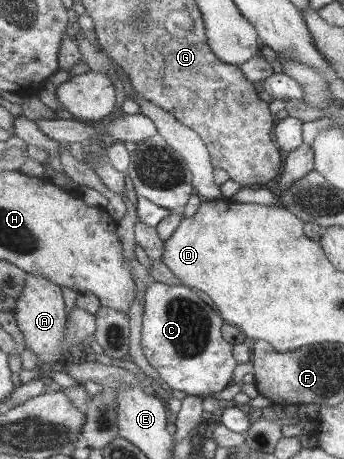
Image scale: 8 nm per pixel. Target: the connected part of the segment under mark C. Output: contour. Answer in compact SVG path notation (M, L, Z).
M153 281L145 297L141 348L149 364L172 389L199 397L202 394L218 394L229 387L234 370L239 364L234 356L234 344L224 338L225 324L226 320L222 315L206 304L194 290L190 290L190 286L168 285Z

